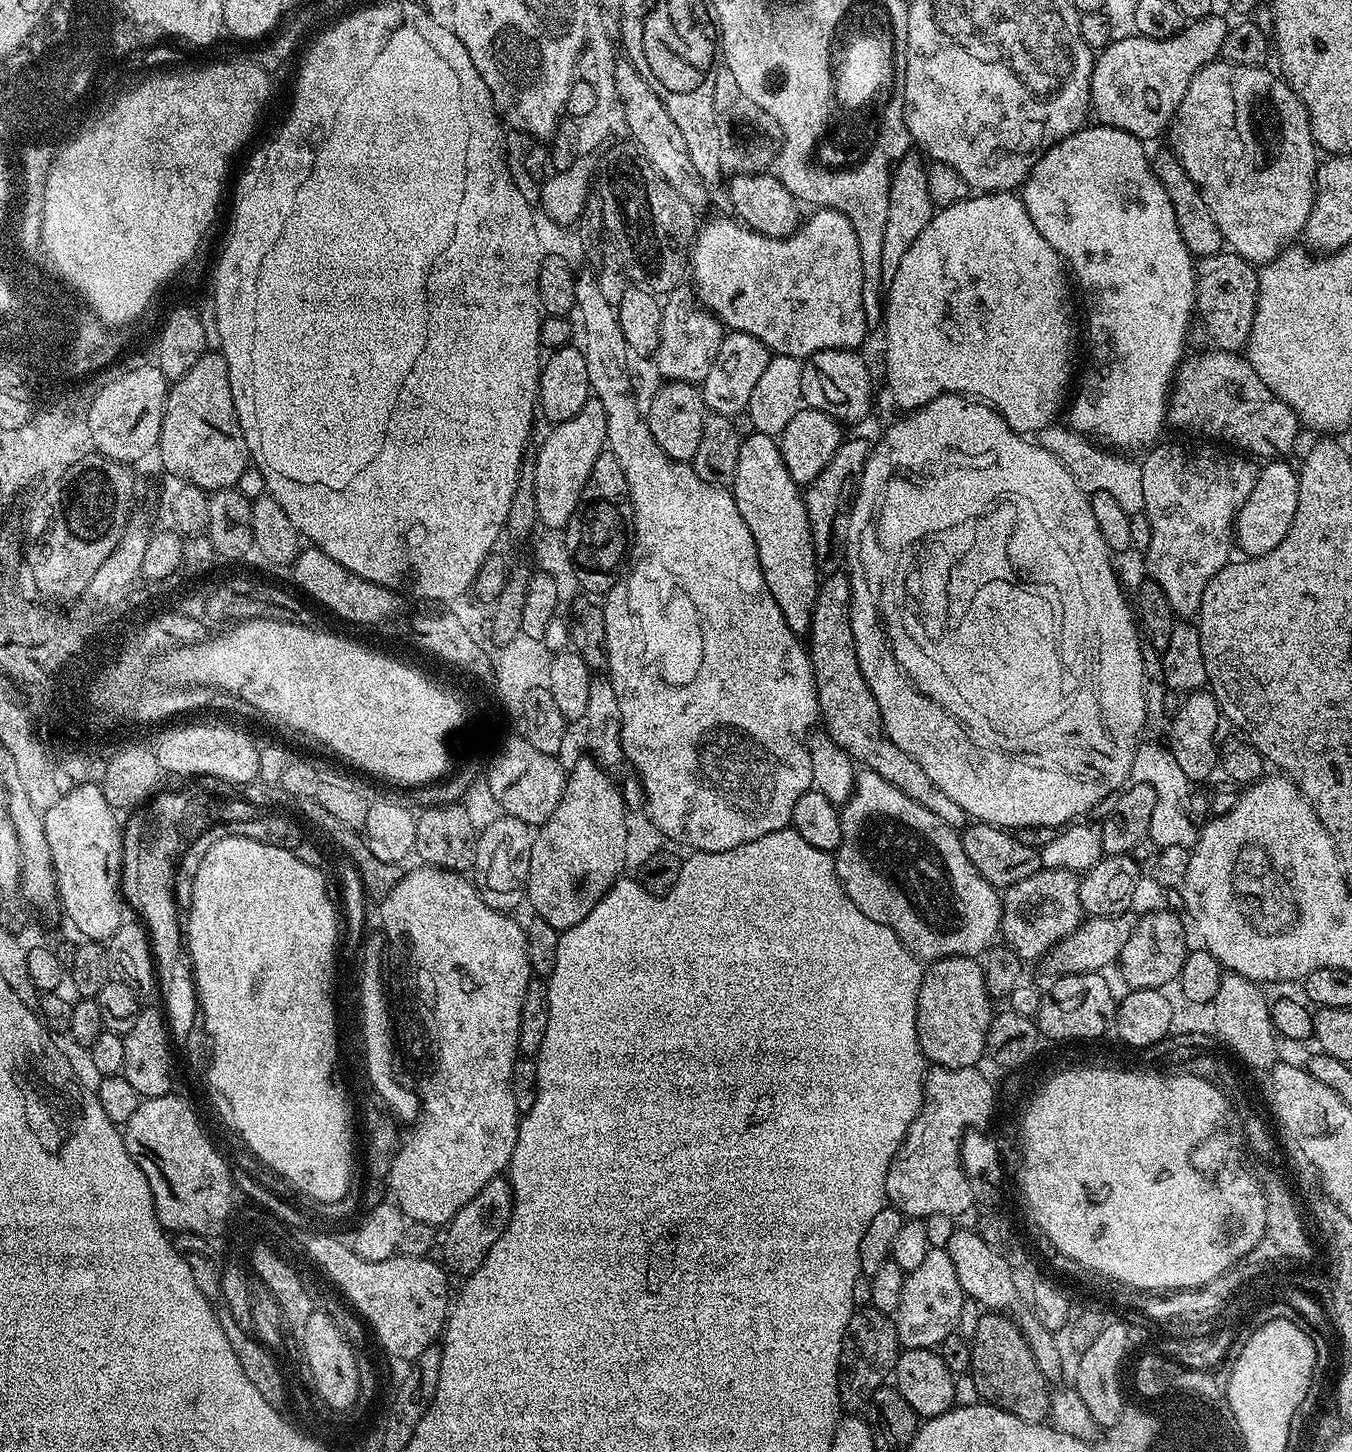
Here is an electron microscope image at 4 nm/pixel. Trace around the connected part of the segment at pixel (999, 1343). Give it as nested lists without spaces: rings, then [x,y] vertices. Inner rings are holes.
[[[1004,1314],[981,1315],[977,1324],[977,1332],[970,1338],[972,1345],[970,1375],[974,1378],[974,1386],[978,1386],[978,1394],[983,1403],[1006,1410],[1031,1424],[1043,1424],[1048,1420],[1050,1410],[1050,1398],[1052,1397],[1050,1381],[1044,1377],[1042,1370],[1038,1370],[1038,1362],[1034,1362],[1034,1354],[1030,1350],[1026,1338],[1020,1333],[1015,1319],[1007,1320],[1008,1318]]]

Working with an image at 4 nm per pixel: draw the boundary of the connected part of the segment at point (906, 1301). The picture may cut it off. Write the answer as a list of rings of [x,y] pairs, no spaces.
[[[932,1248],[926,1254],[925,1260],[912,1272],[907,1273],[902,1286],[902,1302],[898,1302],[898,1310],[894,1314],[896,1333],[901,1345],[909,1348],[935,1349],[950,1333],[957,1331],[960,1323],[960,1315],[963,1312],[966,1297],[962,1286],[958,1282],[958,1270],[954,1270],[954,1262],[950,1254],[943,1248]]]

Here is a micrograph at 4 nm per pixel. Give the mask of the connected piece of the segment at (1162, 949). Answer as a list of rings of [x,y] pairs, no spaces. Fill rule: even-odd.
[[[1148,912],[1137,919],[1130,939],[1122,948],[1118,969],[1129,989],[1159,988],[1163,989],[1179,977],[1182,962],[1188,957],[1190,945],[1184,937],[1185,921],[1172,912]],[[1184,923],[1184,924],[1183,924]]]

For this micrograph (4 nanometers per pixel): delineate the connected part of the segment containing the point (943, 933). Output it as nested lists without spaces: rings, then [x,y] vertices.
[[[860,770],[856,773],[856,785],[852,796],[840,808],[840,821],[842,822],[842,842],[834,853],[836,877],[839,878],[841,886],[846,890],[850,902],[854,902],[854,906],[858,906],[858,910],[862,910],[862,914],[866,914],[866,918],[874,918],[874,922],[882,922],[882,926],[890,926],[890,930],[894,930],[894,934],[898,934],[898,938],[913,952],[917,960],[931,962],[947,956],[975,957],[997,939],[1000,931],[1001,893],[990,882],[986,882],[986,878],[982,878],[982,874],[978,874],[978,870],[974,870],[974,862],[970,862],[970,858],[966,858],[966,850],[960,841],[961,833],[955,828],[951,828],[946,822],[942,822],[942,818],[938,818],[938,814],[926,810],[926,806],[918,806],[918,802],[914,802],[914,798],[906,798],[906,794],[902,794],[902,790],[898,790],[898,786],[890,786],[890,782],[886,782],[886,778],[867,770]]]

